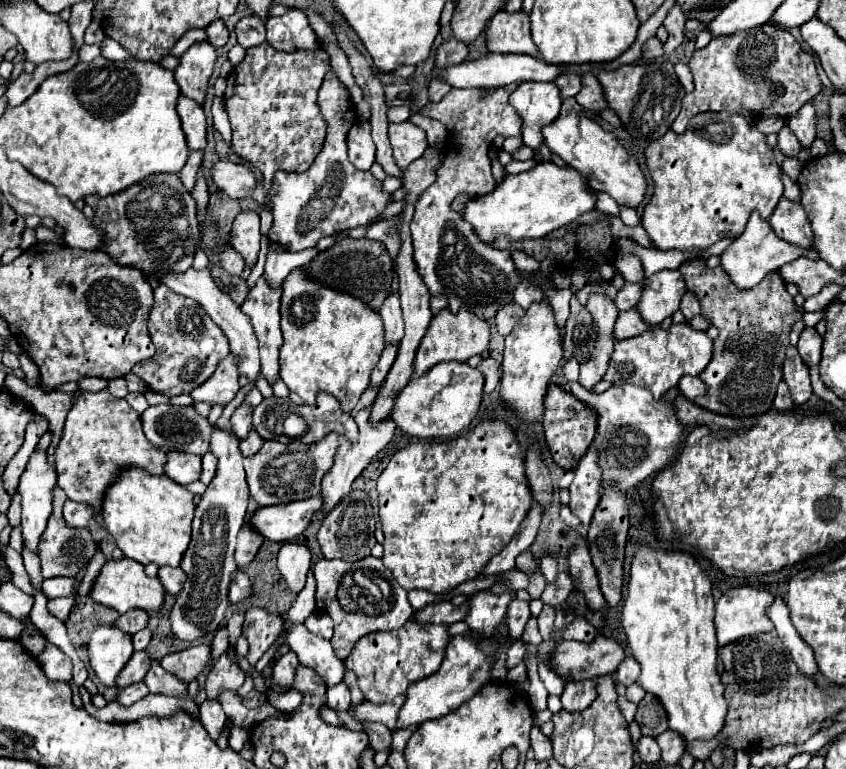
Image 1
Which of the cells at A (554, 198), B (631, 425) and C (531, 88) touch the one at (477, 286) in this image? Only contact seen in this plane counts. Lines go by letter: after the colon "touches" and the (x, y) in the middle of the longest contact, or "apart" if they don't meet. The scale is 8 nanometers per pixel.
A: touches (474, 232)
B: apart
C: touches (516, 110)

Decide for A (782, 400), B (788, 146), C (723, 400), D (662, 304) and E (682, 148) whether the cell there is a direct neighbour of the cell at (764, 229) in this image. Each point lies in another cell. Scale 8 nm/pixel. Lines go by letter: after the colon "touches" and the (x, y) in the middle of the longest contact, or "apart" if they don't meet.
A: apart
B: apart
C: touches (746, 288)
D: apart
E: touches (749, 217)

